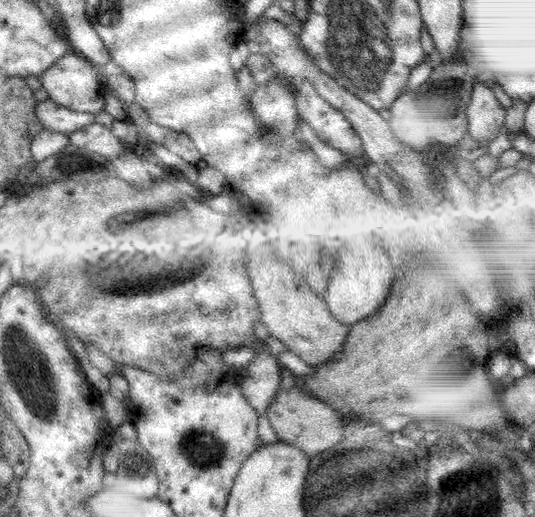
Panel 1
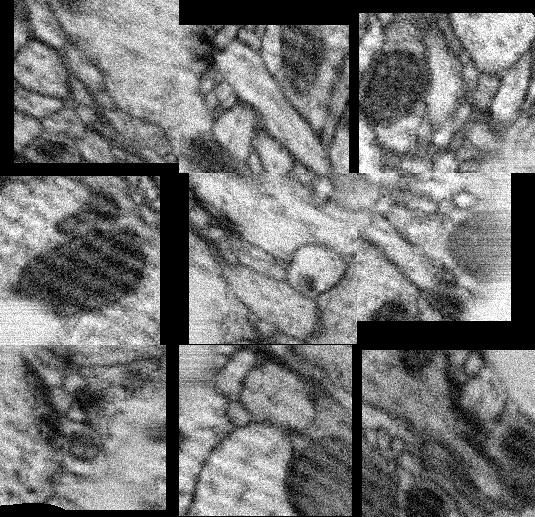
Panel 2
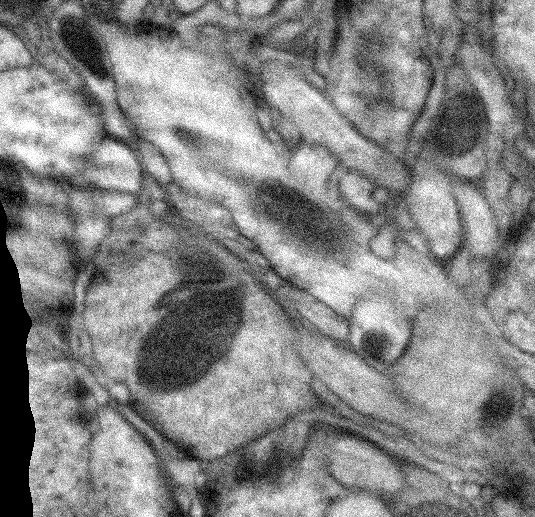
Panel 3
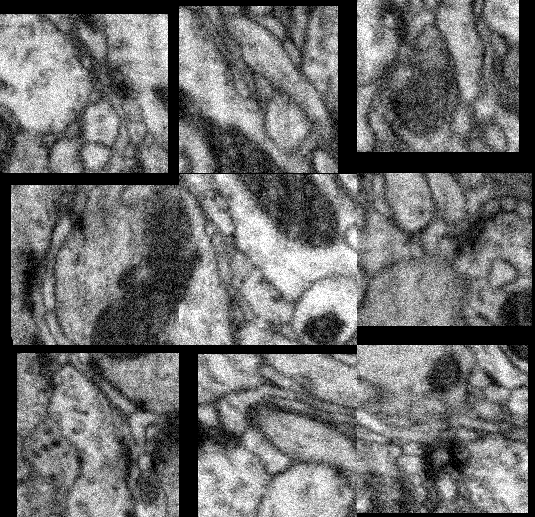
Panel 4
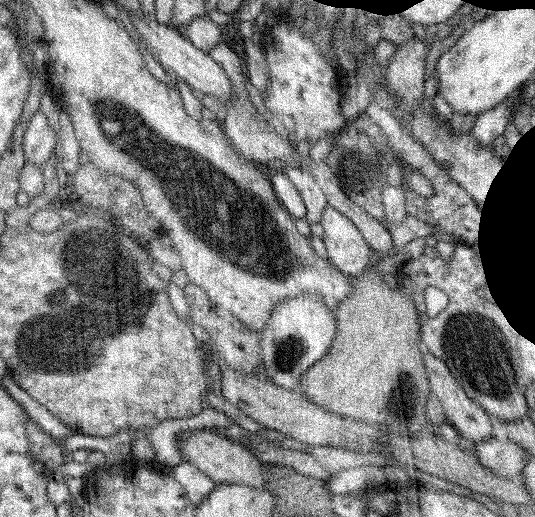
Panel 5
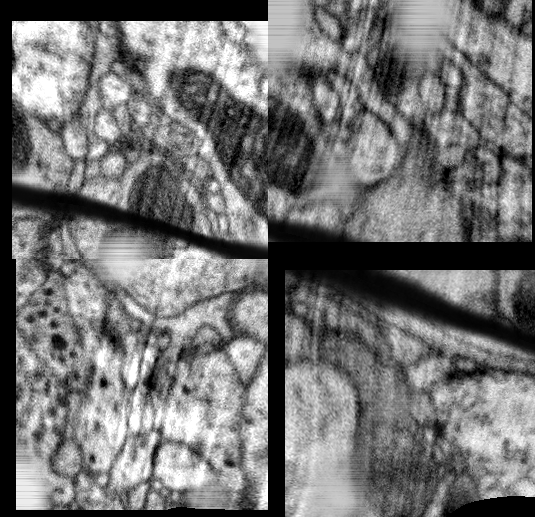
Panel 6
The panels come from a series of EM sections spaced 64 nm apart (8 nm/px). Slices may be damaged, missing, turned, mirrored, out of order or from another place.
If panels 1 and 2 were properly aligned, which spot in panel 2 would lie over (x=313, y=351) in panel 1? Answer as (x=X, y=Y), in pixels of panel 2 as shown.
(x=289, y=321)

